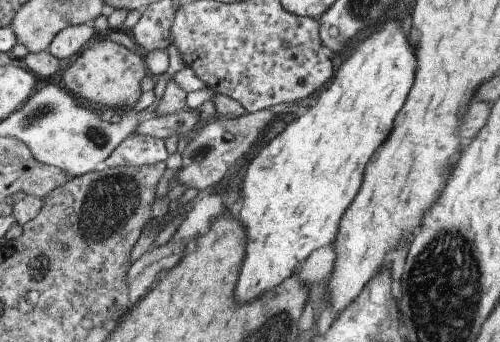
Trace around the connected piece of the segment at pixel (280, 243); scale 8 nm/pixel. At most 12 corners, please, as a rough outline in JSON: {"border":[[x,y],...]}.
{"border":[[393,16],[248,165],[239,301],[335,239],[415,81]]}

